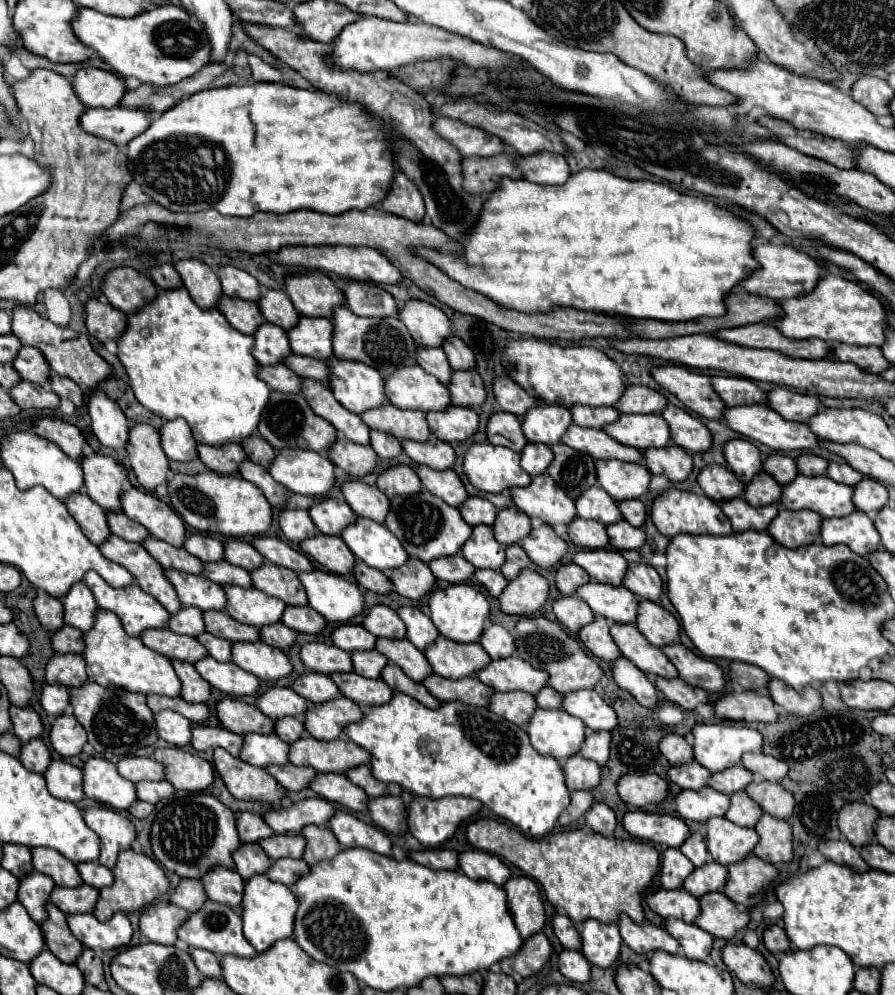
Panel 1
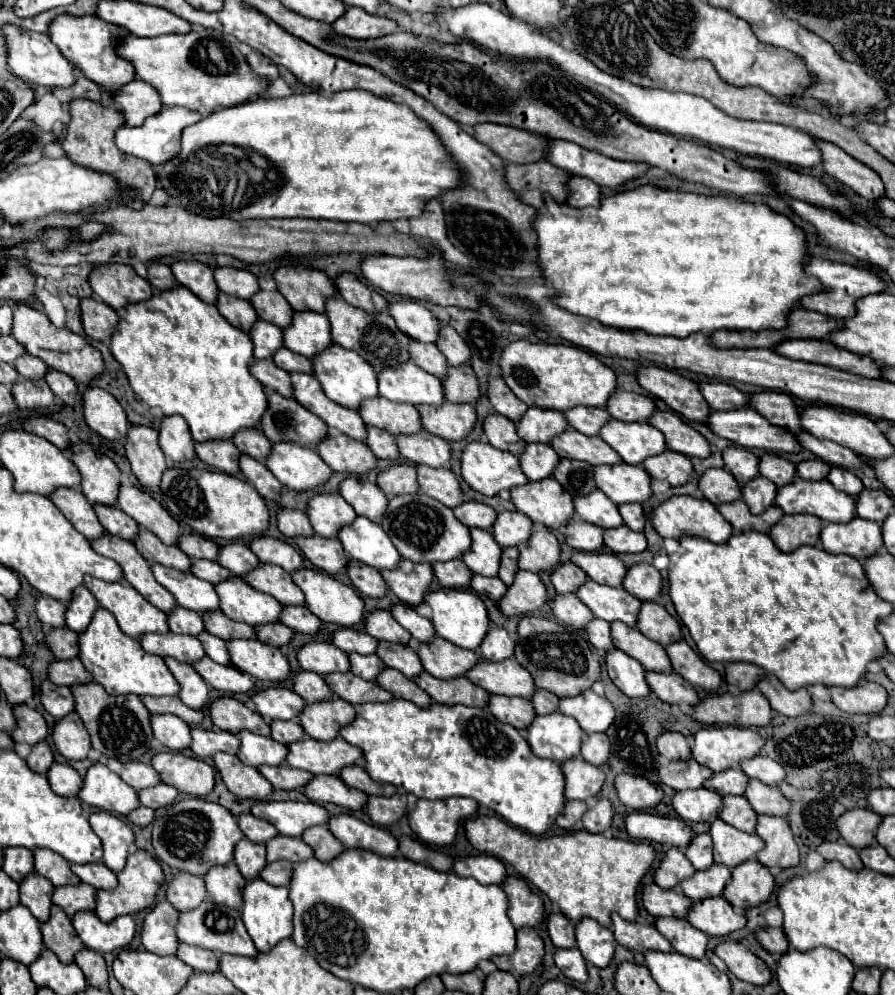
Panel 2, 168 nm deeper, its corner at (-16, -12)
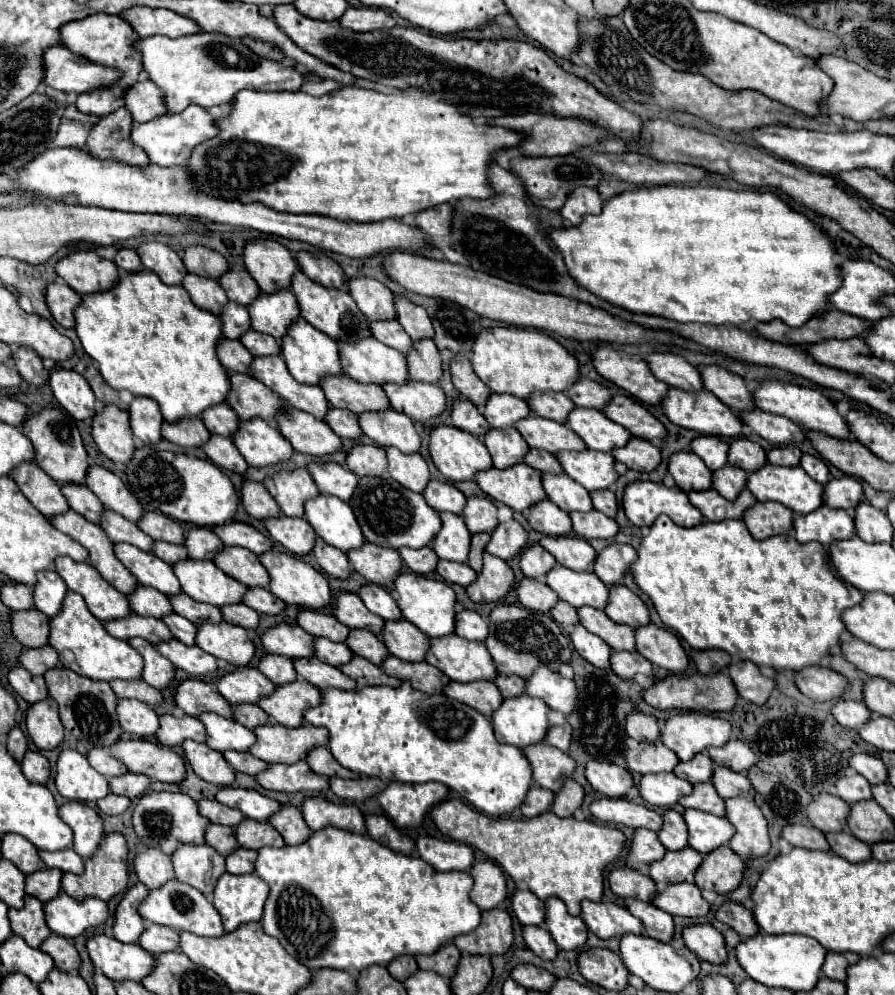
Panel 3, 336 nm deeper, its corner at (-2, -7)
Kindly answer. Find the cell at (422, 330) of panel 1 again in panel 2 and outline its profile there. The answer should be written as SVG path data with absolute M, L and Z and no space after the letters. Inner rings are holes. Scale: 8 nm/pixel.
M400 300L388 304L388 314L394 318L398 330L410 338L420 342L436 342L440 322L432 316L432 312L428 312L426 306L412 300Z

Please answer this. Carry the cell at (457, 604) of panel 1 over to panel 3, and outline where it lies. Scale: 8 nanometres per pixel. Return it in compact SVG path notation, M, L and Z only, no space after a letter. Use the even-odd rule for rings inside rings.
M402 573L396 579L394 591L398 593L398 605L410 623L414 623L420 631L424 631L428 637L446 637L454 633L454 621L456 621L456 593L450 585L444 581L436 581L424 575L416 573Z

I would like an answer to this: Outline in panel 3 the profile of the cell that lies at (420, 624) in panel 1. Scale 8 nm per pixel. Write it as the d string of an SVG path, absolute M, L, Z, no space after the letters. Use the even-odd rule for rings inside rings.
M364 585L360 589L360 599L364 601L364 605L380 615L386 621L398 621L402 619L402 611L398 607L398 603L394 601L394 597L380 585Z

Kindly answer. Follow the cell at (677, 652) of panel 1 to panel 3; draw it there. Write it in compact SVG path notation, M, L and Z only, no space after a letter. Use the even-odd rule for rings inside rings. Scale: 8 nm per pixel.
M654 623L636 629L636 647L640 655L668 673L684 673L688 669L690 661L678 637Z

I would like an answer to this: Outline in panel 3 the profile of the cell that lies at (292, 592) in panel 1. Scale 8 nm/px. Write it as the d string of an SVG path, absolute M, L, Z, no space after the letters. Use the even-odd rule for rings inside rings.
M226 547L214 563L236 581L244 583L246 587L270 587L270 575L264 565L260 565L258 555L246 551L242 547Z

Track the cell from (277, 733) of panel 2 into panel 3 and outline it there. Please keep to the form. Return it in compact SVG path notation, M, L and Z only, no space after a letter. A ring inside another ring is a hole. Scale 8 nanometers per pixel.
M236 705L232 707L236 721L248 729L256 729L260 725L268 725L270 717L266 711L262 711L262 707L258 705Z

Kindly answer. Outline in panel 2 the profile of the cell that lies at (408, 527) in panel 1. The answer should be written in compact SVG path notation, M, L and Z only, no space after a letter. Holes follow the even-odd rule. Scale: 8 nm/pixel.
M424 492L390 496L384 518L380 520L382 530L388 534L400 556L412 562L446 562L460 558L470 548L470 532L454 512Z

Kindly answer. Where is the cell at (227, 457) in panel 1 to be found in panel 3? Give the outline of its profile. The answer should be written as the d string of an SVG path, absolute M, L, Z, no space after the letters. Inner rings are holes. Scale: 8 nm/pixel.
M200 417L194 421L178 421L178 425L170 425L164 421L162 437L180 447L202 447L208 443L210 433Z

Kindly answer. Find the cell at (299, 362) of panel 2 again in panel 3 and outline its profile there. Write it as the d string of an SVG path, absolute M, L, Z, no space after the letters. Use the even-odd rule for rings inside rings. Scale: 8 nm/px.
M258 331L246 333L246 337L242 337L242 345L250 353L254 353L254 357L266 357L266 355L280 355L282 353L282 347L274 337L258 333Z

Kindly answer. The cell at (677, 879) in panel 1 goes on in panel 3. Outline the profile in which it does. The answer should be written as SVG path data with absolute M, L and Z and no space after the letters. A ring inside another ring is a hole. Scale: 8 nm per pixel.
M638 829L632 841L632 851L626 859L626 865L640 873L648 873L648 865L654 861L660 861L664 855L666 855L666 847L660 843L656 833L648 829Z

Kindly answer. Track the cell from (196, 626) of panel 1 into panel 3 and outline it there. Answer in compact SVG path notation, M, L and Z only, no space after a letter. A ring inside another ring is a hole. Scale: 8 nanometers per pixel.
M138 585L138 589L128 597L130 597L130 605L134 605L134 613L142 617L164 619L166 615L174 613L170 599L164 593L158 593L156 589L146 589Z

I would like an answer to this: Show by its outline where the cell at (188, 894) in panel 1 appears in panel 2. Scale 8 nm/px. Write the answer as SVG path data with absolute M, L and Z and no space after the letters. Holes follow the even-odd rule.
M174 870L172 880L166 884L166 898L180 912L192 910L206 898L204 880L200 876Z

